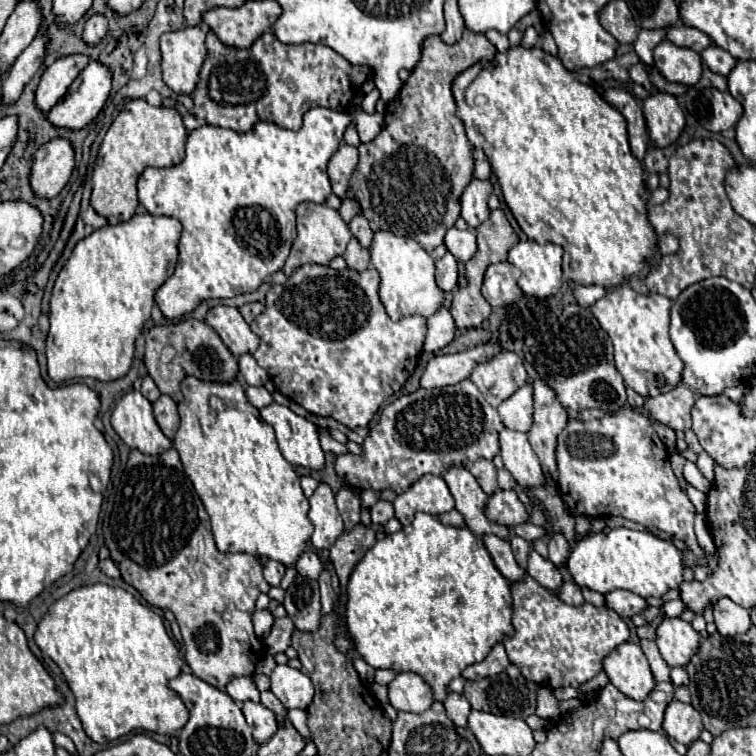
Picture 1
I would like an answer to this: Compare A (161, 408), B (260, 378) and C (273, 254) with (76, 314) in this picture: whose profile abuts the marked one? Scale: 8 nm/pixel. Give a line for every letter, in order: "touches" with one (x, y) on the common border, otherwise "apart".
A: apart
B: apart
C: touches (177, 247)

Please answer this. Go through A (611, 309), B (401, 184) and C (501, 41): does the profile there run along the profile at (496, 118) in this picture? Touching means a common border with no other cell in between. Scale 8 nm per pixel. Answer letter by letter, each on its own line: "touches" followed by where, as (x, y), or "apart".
A: touches (617, 284)
B: touches (454, 101)
C: touches (505, 50)

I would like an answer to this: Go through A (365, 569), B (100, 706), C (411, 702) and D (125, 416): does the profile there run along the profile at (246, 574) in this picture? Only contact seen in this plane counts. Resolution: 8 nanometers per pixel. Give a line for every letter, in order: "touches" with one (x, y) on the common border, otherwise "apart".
A: apart
B: touches (182, 656)
C: apart
D: touches (150, 454)

